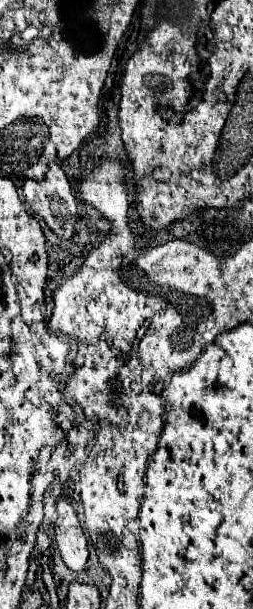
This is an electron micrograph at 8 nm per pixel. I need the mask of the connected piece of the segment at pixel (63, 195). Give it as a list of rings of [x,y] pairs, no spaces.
[[[50,165],[50,171],[42,181],[26,179],[22,191],[30,209],[50,227],[52,233],[60,239],[70,239],[74,235],[76,199],[60,165]]]

